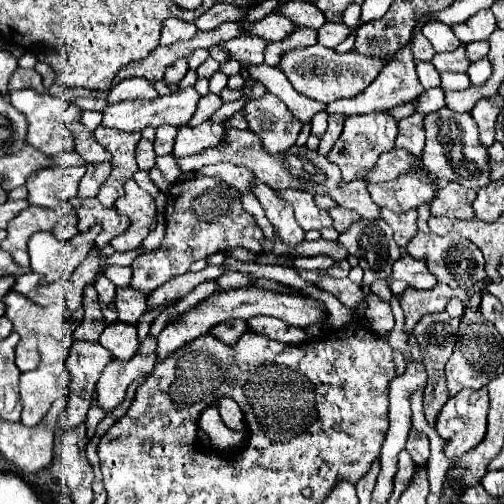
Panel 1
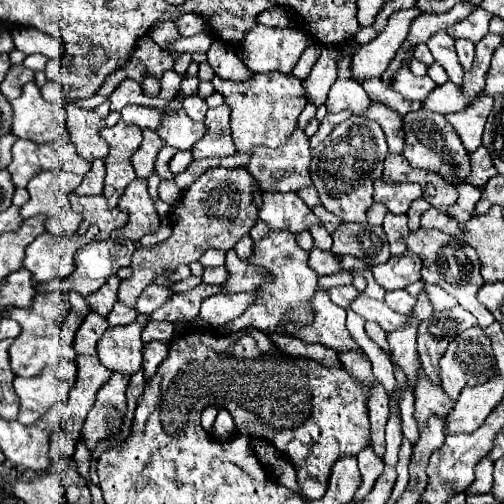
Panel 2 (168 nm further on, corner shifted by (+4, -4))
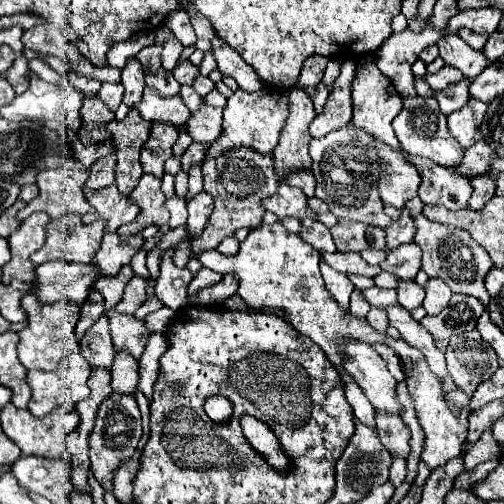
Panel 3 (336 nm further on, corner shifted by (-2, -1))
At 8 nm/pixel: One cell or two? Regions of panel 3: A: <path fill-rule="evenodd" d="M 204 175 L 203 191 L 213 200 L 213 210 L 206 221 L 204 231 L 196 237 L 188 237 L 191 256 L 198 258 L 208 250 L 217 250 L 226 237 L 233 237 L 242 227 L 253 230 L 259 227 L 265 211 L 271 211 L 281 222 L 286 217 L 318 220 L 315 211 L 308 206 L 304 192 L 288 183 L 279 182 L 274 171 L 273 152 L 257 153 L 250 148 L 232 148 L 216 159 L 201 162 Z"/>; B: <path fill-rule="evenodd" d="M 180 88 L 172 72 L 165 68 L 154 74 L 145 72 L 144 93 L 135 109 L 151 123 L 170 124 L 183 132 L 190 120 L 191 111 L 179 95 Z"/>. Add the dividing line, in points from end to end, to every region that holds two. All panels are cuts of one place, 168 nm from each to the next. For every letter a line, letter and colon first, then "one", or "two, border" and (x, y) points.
A: two, border (279, 182), (274, 192), (261, 202), (265, 210)
B: two, border (145, 86), (151, 86), (161, 96), (165, 97), (178, 94)

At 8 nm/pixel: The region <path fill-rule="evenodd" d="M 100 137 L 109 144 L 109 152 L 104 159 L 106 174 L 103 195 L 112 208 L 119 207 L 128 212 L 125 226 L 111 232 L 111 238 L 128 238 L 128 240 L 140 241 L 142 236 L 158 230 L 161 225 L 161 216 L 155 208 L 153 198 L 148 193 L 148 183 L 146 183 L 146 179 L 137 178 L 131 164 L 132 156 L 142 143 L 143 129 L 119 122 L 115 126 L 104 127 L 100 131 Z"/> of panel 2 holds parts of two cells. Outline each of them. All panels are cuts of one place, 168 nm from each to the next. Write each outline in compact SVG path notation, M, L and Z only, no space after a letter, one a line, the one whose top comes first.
M119 122L115 126L104 127L100 137L109 144L109 152L104 159L106 174L103 195L108 204L115 208L128 184L137 177L131 159L142 143L143 129Z
M137 178L128 184L117 207L128 212L125 226L111 232L111 238L128 238L140 241L142 236L158 230L161 216L158 214L153 198L148 193L146 179Z

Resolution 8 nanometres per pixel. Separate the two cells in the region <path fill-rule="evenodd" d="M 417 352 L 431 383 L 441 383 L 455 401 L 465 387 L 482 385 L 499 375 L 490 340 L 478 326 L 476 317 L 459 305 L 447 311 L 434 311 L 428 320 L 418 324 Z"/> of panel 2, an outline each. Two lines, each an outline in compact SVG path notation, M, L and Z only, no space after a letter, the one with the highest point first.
M456 305L447 311L434 311L417 329L419 362L433 384L441 383L439 360L448 344L464 330L478 326L471 312Z
M479 326L468 328L456 336L439 360L442 387L449 398L457 401L461 391L467 386L482 385L499 375L490 340Z

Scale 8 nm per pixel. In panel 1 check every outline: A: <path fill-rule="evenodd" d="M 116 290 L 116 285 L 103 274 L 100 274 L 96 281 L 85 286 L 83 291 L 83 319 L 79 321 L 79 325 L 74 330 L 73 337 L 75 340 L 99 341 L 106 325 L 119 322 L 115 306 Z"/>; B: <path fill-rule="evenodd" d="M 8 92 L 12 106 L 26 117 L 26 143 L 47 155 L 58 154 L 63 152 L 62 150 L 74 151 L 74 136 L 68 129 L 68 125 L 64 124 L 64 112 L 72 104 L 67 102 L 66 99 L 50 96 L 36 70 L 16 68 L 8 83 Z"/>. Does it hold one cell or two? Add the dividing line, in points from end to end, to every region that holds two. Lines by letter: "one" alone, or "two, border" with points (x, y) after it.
A: two, border (94, 282), (101, 316), (107, 324)
B: two, border (9, 93), (17, 89), (27, 88), (46, 93)

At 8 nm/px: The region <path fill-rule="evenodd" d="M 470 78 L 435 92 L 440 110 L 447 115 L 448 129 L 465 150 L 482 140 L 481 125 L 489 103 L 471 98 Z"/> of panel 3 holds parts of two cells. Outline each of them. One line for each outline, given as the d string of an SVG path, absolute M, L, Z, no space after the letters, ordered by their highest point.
M462 78L461 81L455 82L454 85L435 92L435 99L438 101L440 110L444 115L453 113L453 111L459 111L465 108L466 104L469 104L471 83L470 78Z
M471 98L469 104L447 115L448 129L465 150L482 140L481 125L489 103Z

